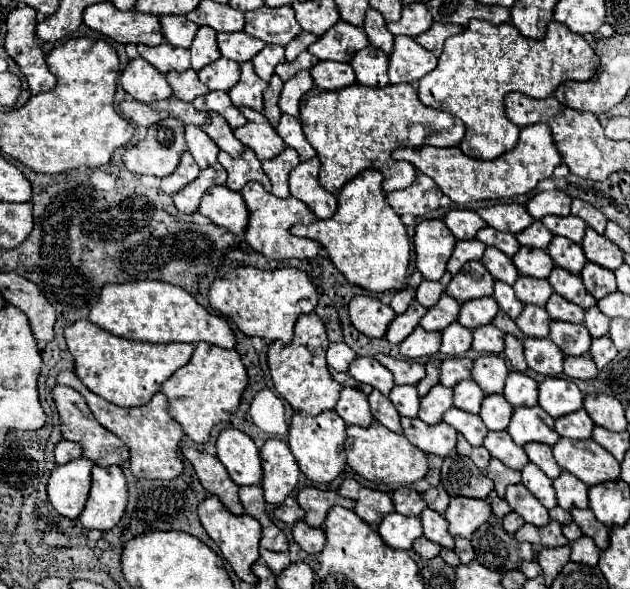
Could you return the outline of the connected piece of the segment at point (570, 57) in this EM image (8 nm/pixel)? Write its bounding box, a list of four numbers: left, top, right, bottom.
[418,19,598,159]

